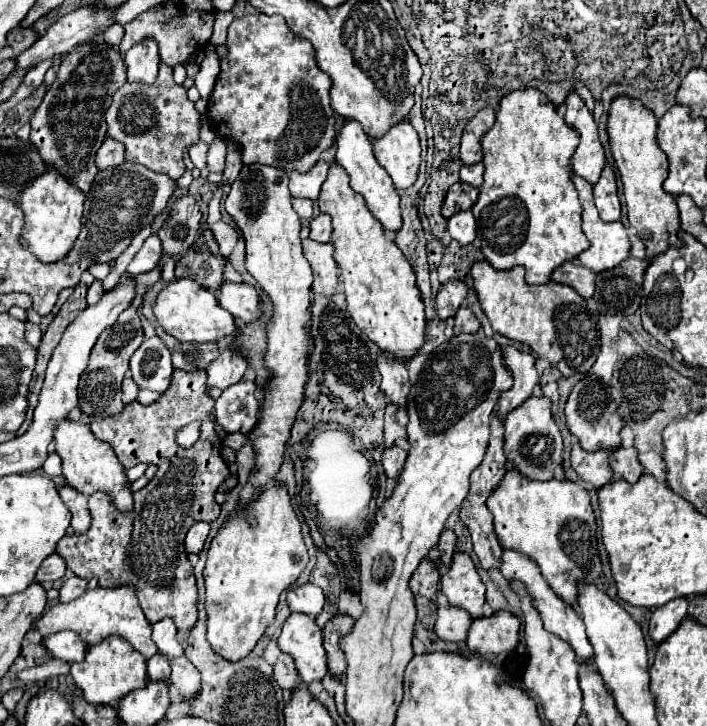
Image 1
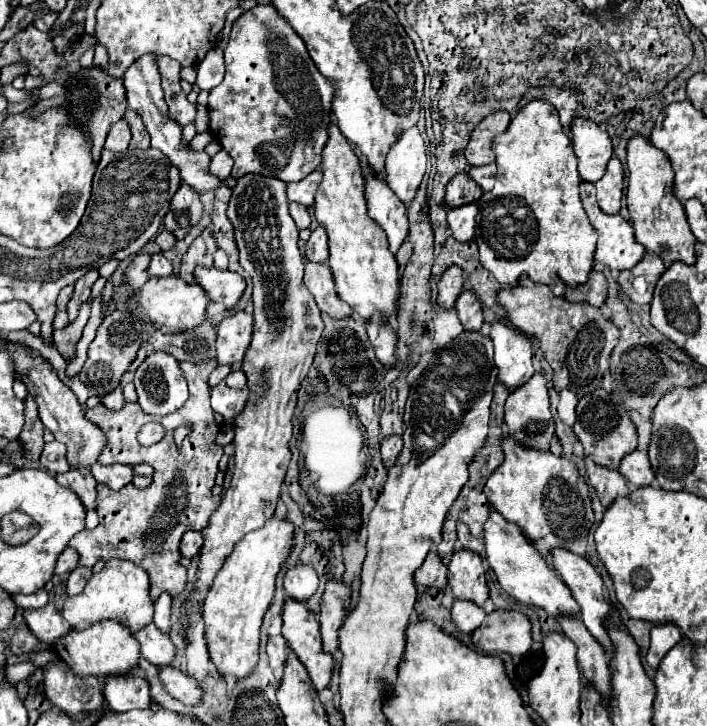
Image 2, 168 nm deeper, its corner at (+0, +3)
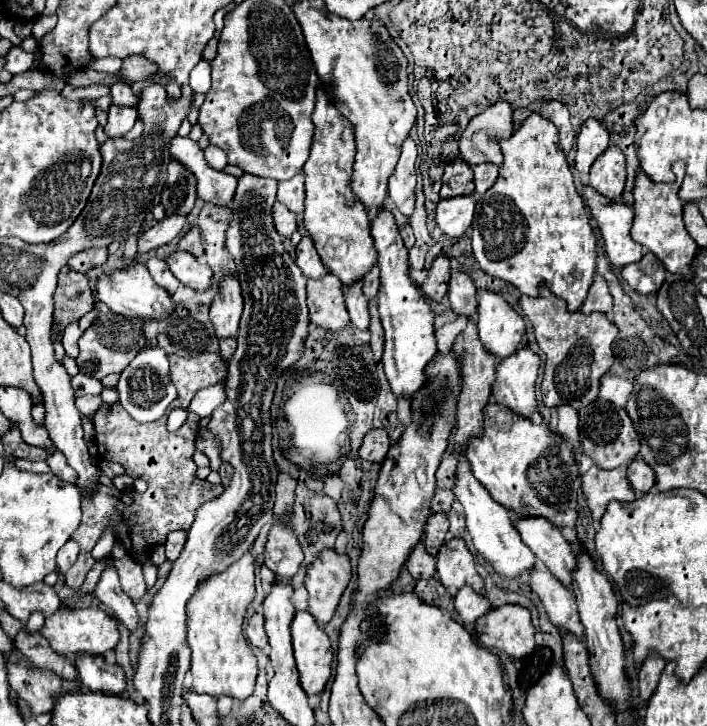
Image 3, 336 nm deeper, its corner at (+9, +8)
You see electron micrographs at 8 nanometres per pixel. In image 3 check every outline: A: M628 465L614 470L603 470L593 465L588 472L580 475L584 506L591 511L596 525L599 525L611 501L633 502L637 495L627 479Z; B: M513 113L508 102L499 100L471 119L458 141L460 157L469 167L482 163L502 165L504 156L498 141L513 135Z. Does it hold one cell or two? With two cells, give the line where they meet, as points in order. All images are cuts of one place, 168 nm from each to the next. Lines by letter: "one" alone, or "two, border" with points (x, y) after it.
A: one
B: one

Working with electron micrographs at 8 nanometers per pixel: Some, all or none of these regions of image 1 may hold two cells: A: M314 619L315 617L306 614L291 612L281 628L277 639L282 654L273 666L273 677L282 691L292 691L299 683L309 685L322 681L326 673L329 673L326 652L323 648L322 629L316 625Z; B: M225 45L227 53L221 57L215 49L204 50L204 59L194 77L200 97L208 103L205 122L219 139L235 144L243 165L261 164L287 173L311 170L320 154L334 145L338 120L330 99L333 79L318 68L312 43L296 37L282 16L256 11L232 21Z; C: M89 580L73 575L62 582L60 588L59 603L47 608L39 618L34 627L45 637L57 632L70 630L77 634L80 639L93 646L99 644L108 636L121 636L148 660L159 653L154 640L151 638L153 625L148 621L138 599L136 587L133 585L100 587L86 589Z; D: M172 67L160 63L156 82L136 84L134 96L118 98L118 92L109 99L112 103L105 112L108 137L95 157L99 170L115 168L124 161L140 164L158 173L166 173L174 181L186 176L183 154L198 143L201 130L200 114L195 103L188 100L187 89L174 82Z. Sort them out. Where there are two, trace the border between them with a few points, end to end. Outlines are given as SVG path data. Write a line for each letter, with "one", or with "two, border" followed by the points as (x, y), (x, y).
A: two, border (282, 653), (287, 653), (293, 660), (295, 670), (301, 682)
B: two, border (221, 57), (220, 68), (207, 101)
C: two, border (86, 590), (69, 601), (59, 602)
D: two, border (108, 137), (117, 139), (124, 146), (125, 160)

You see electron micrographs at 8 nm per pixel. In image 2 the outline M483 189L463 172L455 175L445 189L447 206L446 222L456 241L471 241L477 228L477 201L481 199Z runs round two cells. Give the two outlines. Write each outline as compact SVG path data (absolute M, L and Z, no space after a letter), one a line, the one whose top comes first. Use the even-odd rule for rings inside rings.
M463 172L455 175L450 180L445 189L445 202L443 205L447 206L448 209L452 209L470 203L477 204L482 194L483 189L467 173Z
M474 203L447 210L446 222L456 241L471 241L475 237L478 213L479 207Z

